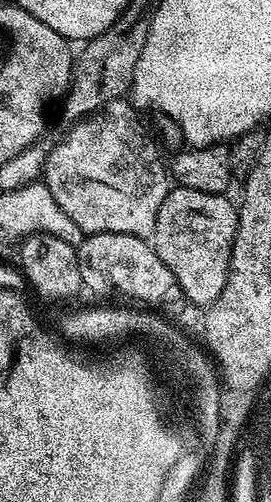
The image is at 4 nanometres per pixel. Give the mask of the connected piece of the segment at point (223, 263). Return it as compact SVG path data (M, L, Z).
M173 186L170 187L167 198L163 198L163 206L159 206L159 218L155 218L155 230L151 237L155 254L159 254L163 266L167 266L171 274L175 274L175 282L179 282L185 300L198 304L201 310L208 309L209 305L215 302L215 298L219 298L227 282L233 239L237 229L237 208L234 201L232 204L227 197L225 194Z

